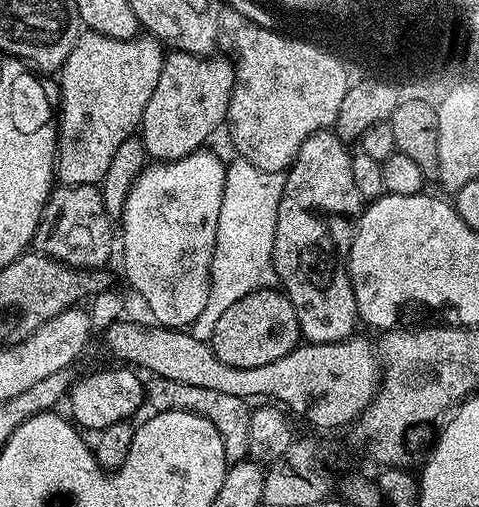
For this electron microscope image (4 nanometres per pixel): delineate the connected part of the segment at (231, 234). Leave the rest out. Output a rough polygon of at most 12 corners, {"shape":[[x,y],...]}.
{"shape":[[226,168],[210,292],[188,330],[210,342],[240,297],[276,283],[286,176]]}

